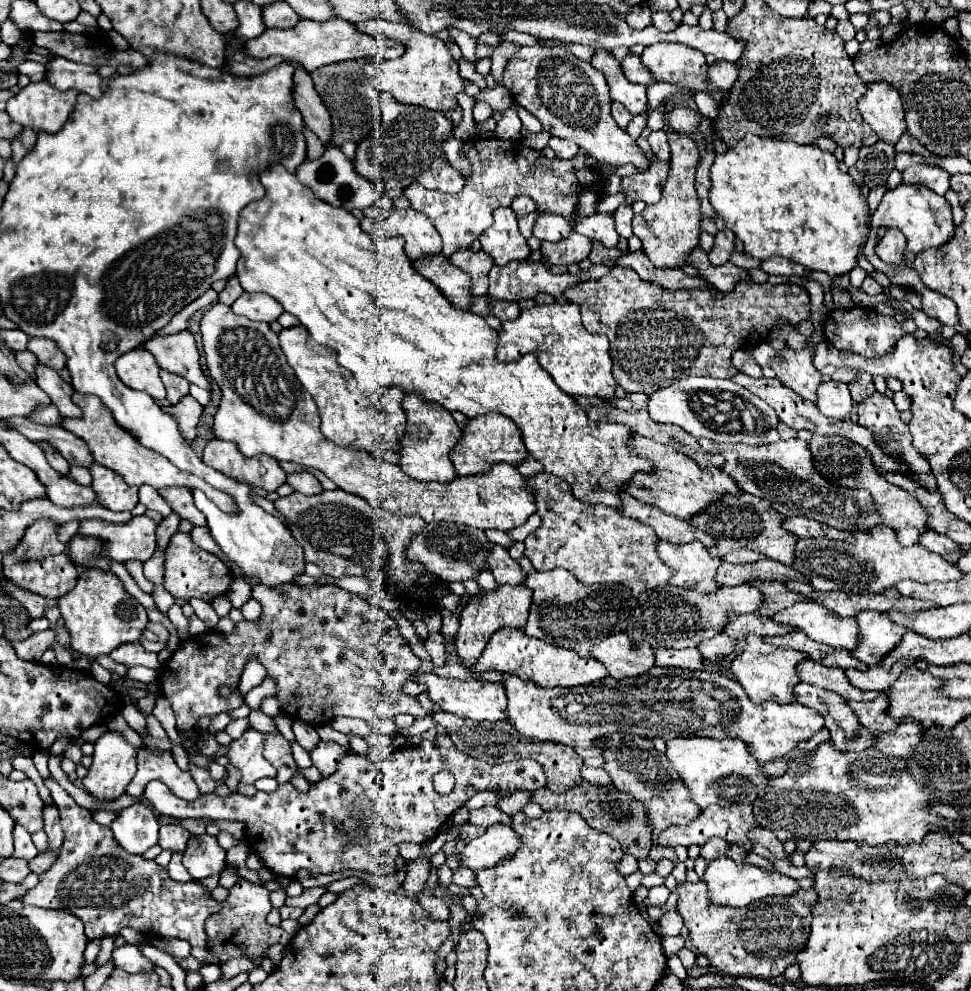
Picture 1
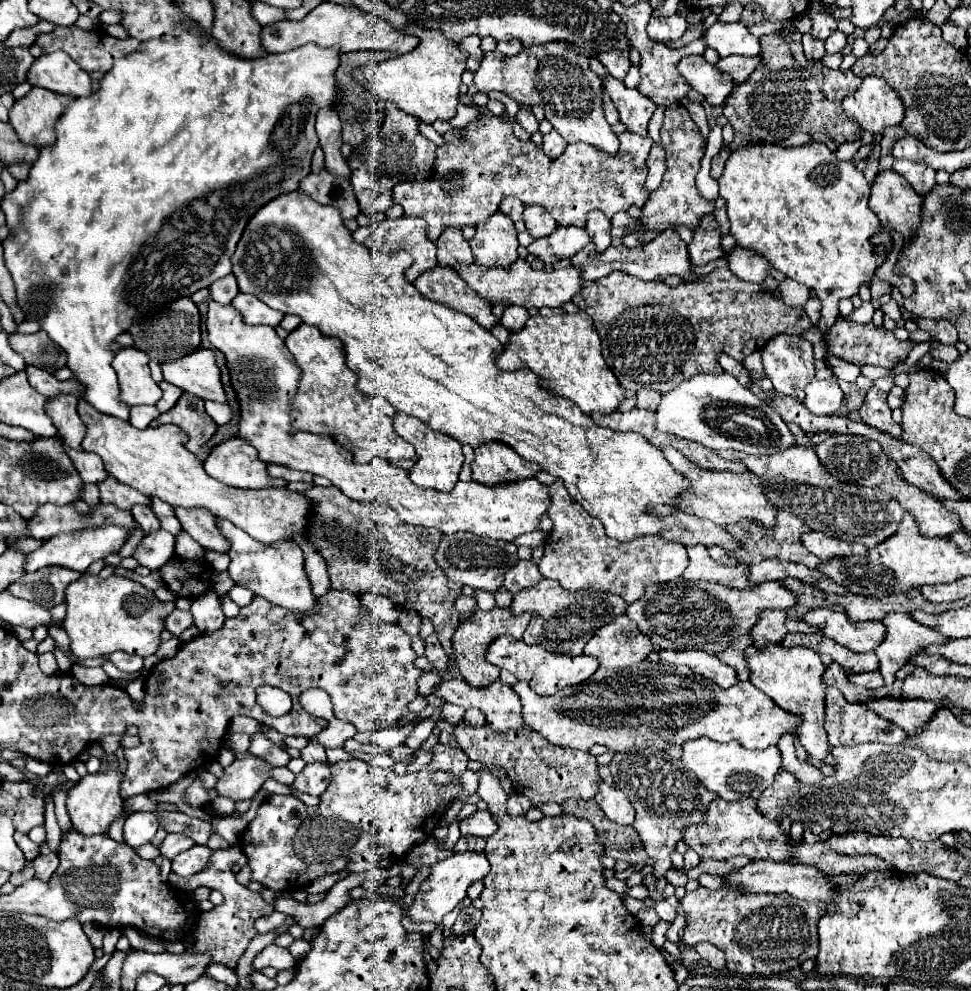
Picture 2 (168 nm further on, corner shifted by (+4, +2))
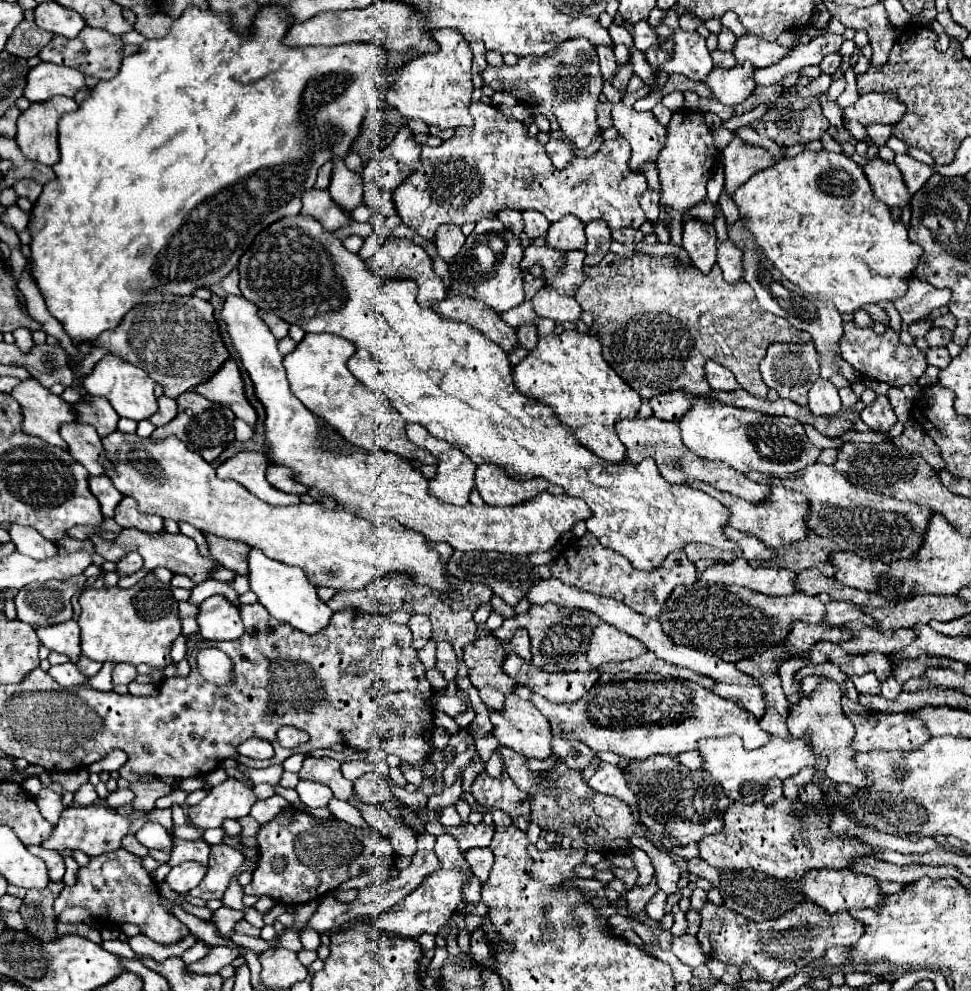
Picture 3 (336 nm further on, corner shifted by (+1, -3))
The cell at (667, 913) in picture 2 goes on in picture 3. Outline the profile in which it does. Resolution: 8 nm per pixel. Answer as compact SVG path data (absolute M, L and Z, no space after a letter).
M682 935L682 937L674 937L672 943L672 953L686 965L690 967L698 967L702 963L706 963L706 955L702 953L698 939L692 935Z

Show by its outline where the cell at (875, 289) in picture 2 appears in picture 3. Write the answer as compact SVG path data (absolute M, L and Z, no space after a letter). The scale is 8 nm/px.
M912 279L908 293L902 299L894 301L894 305L896 305L902 321L906 325L910 325L918 319L928 317L934 309L948 305L950 297L952 297L950 289L938 289L938 287L932 287L926 281Z

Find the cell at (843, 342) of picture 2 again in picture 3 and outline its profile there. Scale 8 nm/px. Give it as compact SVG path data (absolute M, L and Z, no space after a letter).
M852 321L844 323L842 351L844 351L844 359L862 377L884 381L884 383L888 383L892 387L902 387L906 383L916 383L920 379L920 375L928 367L924 353L916 345L904 345L904 343L900 343L898 333L894 329L886 329L884 335L876 335L870 327L858 327Z

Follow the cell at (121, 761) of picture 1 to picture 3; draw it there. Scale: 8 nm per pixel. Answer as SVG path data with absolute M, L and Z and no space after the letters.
M94 803L90 807L70 807L64 809L60 815L58 825L54 827L52 835L46 839L48 847L46 849L56 849L56 851L82 851L90 857L98 857L102 853L110 853L120 847L120 841L126 833L130 833L132 817L122 817L118 815L116 809L104 807L100 803Z

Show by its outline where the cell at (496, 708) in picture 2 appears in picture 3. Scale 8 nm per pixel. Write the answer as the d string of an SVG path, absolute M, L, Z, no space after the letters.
M510 693L506 697L502 711L490 713L490 721L494 727L494 737L498 739L500 745L506 745L506 747L510 747L526 757L532 757L532 759L548 759L554 755L552 729L550 729L548 719L530 701L520 699L516 693Z

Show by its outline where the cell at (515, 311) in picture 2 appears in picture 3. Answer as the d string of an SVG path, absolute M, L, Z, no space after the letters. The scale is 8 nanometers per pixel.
M522 325L516 329L516 335L518 335L518 341L524 349L534 349L534 345L538 343L538 335L536 335L536 327L534 325Z

